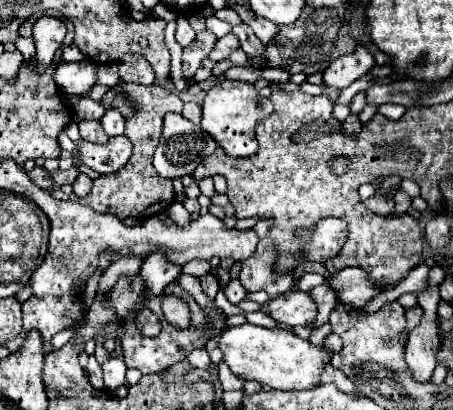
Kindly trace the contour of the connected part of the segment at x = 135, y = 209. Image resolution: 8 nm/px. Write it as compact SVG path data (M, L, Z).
M121 83L113 89L109 89L101 103L105 107L109 107L109 101L113 101L113 97L117 97L117 93L121 93L123 97L129 97L133 101L133 117L125 119L125 137L129 137L129 141L133 143L133 157L129 159L129 163L119 169L117 173L111 175L101 175L93 181L93 189L89 191L87 197L79 199L81 203L89 205L91 209L98 213L113 213L119 221L127 219L127 217L153 217L161 211L165 211L173 199L175 199L175 189L173 183L165 177L161 177L155 169L153 169L153 153L157 147L157 141L161 137L161 129L163 129L163 115L167 111L173 113L181 113L183 109L183 101L167 91L161 85L133 85L133 83Z

